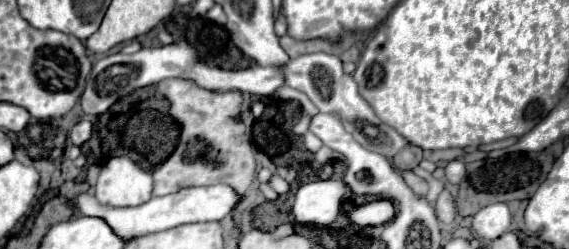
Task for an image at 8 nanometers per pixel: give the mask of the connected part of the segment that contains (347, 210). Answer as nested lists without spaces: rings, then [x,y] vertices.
[[[345,199],[343,205],[341,205],[341,211],[357,227],[383,225],[383,223],[391,221],[393,215],[395,215],[393,203],[387,201],[387,199],[375,199],[375,201],[361,203],[361,205],[355,205],[349,199]]]

